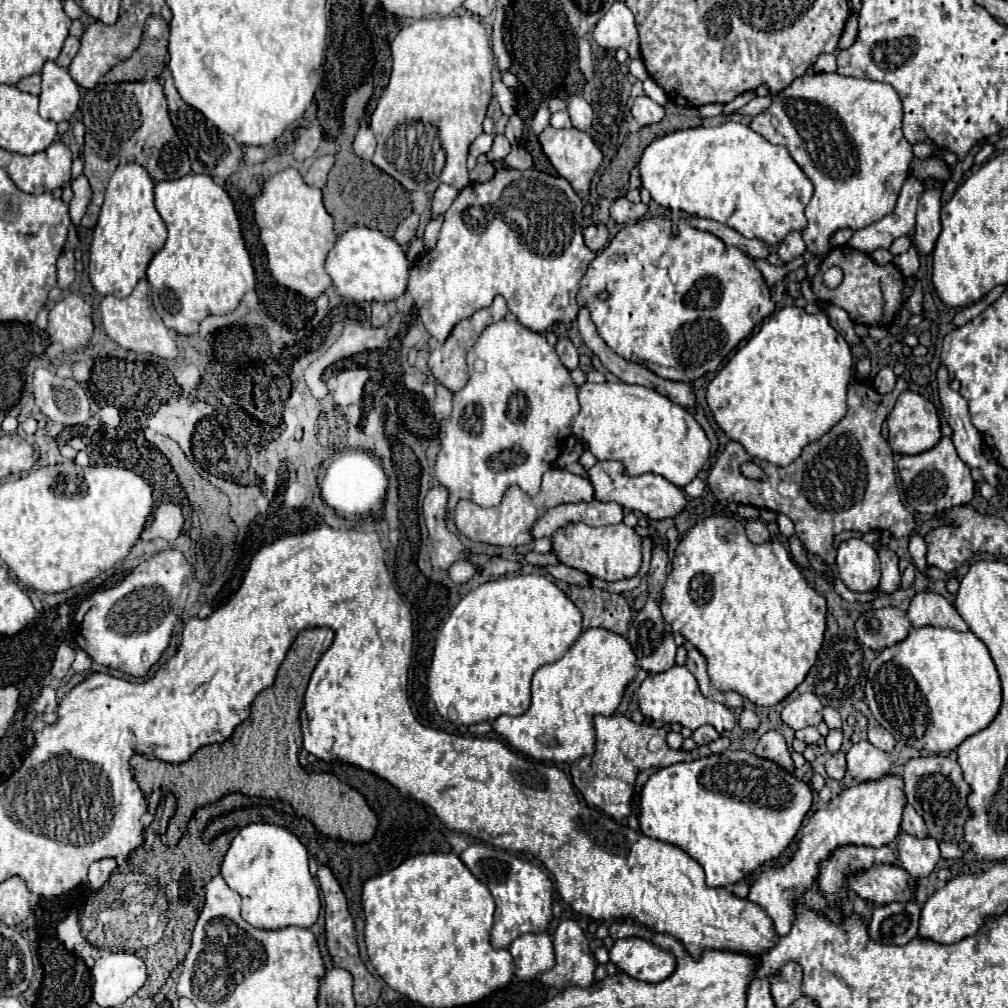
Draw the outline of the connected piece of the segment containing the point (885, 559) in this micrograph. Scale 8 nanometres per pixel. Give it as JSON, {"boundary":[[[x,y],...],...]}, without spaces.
{"boundary":[[[880,546],[878,558],[882,562],[882,580],[880,580],[880,594],[894,594],[900,588],[900,570],[898,570],[898,556],[890,552],[890,548]]]}

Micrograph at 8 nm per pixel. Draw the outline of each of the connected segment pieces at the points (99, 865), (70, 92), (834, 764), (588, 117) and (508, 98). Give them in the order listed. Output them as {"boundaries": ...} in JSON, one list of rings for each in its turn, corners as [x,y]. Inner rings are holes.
{"boundaries":[[[[102,858],[90,864],[90,872],[88,872],[88,884],[92,890],[98,890],[110,876],[112,870],[116,870],[116,860],[114,858]]],[[[46,62],[42,70],[40,116],[52,122],[72,120],[80,102],[78,84],[68,70],[58,68],[56,62]]],[[[836,752],[828,762],[826,762],[826,774],[834,780],[842,780],[846,772],[846,752]]],[[[572,96],[570,98],[568,112],[570,112],[570,118],[572,118],[574,128],[584,130],[584,132],[590,128],[592,118],[594,118],[594,112],[592,112],[592,106],[582,96]]],[[[501,78],[493,81],[493,96],[498,101],[504,115],[512,116],[516,112],[517,100],[514,91],[508,89]]]]}

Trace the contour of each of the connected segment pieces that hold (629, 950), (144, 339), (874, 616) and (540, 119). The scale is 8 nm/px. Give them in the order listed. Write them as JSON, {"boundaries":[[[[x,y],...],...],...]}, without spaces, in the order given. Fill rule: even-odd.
{"boundaries":[[[[644,938],[616,940],[610,948],[610,960],[628,976],[644,982],[662,982],[676,968],[676,956]]],[[[142,278],[136,284],[134,292],[126,298],[116,298],[112,294],[104,296],[100,302],[100,318],[102,318],[102,326],[104,326],[106,334],[110,336],[110,340],[114,340],[118,346],[122,346],[126,350],[154,354],[158,358],[176,358],[178,356],[178,346],[152,304],[152,290],[150,290],[150,284],[146,278]]],[[[892,606],[870,610],[856,620],[860,642],[874,652],[882,652],[884,648],[902,642],[908,636],[910,628],[912,624],[908,622],[906,612]]],[[[542,102],[542,104],[540,104],[540,108],[538,108],[538,112],[536,112],[536,116],[534,116],[534,120],[532,120],[532,130],[534,130],[536,134],[540,134],[548,124],[550,124],[548,104],[546,104],[546,102]]]]}

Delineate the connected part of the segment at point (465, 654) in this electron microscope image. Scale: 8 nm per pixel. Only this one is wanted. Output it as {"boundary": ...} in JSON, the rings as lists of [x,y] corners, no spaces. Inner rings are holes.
{"boundary":[[[520,574],[490,580],[468,592],[452,610],[438,634],[428,674],[432,700],[442,718],[454,724],[494,722],[498,716],[520,716],[530,708],[530,680],[534,672],[564,656],[582,632],[582,614],[574,602],[542,574]]]}

